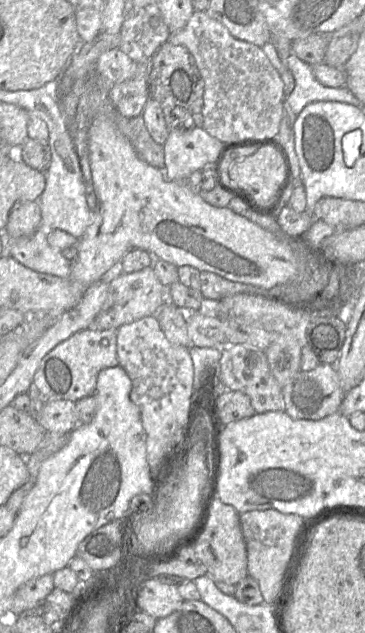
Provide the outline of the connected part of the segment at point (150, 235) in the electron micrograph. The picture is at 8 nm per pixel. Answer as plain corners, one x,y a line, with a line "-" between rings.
100,116
90,124
88,130
89,160
92,172
92,181
95,194
97,196
97,206
92,213
92,223
86,229
83,236
78,241
78,255
72,262
69,279
80,285
84,292
93,283
101,280
103,275
117,262
121,262
122,257
127,251
133,248
139,248
149,252
155,259
162,259
174,264
176,267
188,265
199,271
212,272
227,280
253,285
263,290
271,289
277,285
284,284
293,279
307,279
314,270
322,270
318,257
308,248
301,246
302,255
299,255
291,246
278,240
272,233
266,231
259,225
253,223
247,218
236,214
229,207
218,208
206,203
199,194
191,191
185,182
170,181
163,178
160,169
155,168
139,158
131,142
118,130
115,123
106,116

